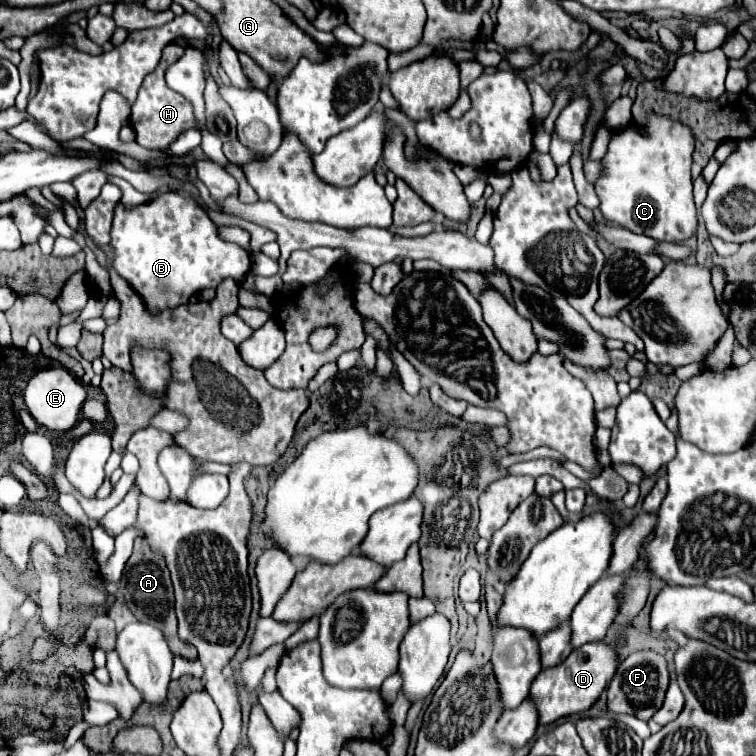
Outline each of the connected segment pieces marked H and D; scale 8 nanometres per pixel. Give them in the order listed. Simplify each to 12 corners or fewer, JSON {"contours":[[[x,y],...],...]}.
{"contours":[[[169,44],[145,76],[129,124],[161,150],[197,126],[191,104],[165,84],[185,48]],[[605,642],[539,672],[529,692],[539,726],[589,710],[615,674]]]}

